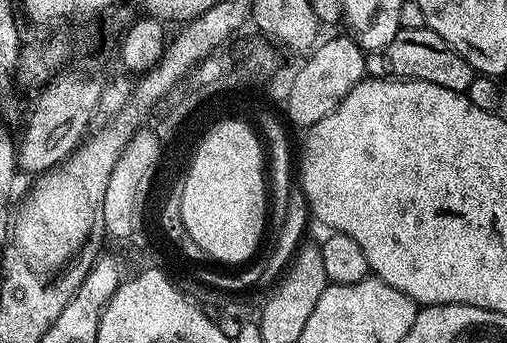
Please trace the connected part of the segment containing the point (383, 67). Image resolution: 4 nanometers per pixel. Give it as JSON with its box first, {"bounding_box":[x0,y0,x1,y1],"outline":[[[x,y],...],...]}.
{"bounding_box":[364,27,474,94],"outline":[[[427,27],[422,29],[401,29],[386,43],[386,47],[373,49],[364,58],[364,71],[369,78],[411,79],[434,83],[438,87],[446,87],[455,93],[467,94],[474,71],[442,35],[438,35]]]}

